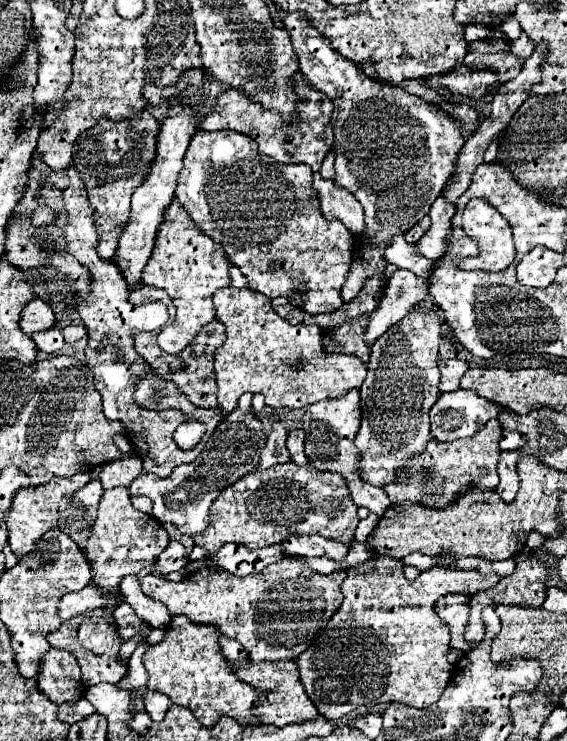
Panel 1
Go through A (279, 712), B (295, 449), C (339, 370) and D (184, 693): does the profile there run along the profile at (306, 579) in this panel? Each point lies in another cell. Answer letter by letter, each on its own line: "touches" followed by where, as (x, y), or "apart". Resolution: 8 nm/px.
A: touches (271, 660)
B: apart
C: apart
D: touches (196, 622)

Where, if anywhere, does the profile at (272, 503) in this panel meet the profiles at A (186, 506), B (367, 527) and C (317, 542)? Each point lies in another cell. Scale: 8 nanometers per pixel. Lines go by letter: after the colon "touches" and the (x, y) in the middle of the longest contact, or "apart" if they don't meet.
A: touches (216, 498)
B: touches (354, 530)
C: touches (317, 534)

